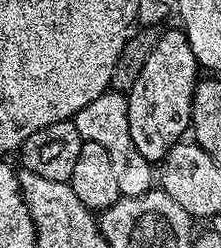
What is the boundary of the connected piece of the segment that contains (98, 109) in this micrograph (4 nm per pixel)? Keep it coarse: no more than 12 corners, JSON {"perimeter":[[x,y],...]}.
{"perimeter":[[125,92],[101,93],[72,120],[108,151],[123,197],[156,169],[132,143]]}

